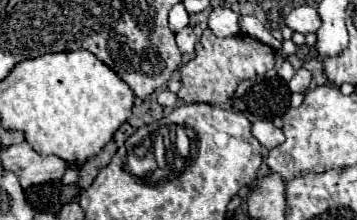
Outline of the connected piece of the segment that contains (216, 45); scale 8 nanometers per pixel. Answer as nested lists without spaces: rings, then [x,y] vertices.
[[[205,30],[201,36],[201,48],[197,48],[195,58],[189,60],[183,68],[179,68],[183,86],[177,92],[177,96],[185,102],[221,104],[233,96],[233,92],[241,80],[261,76],[267,70],[271,70],[273,64],[275,64],[273,48],[261,44],[259,40],[243,36],[243,34],[219,38],[211,30]]]

